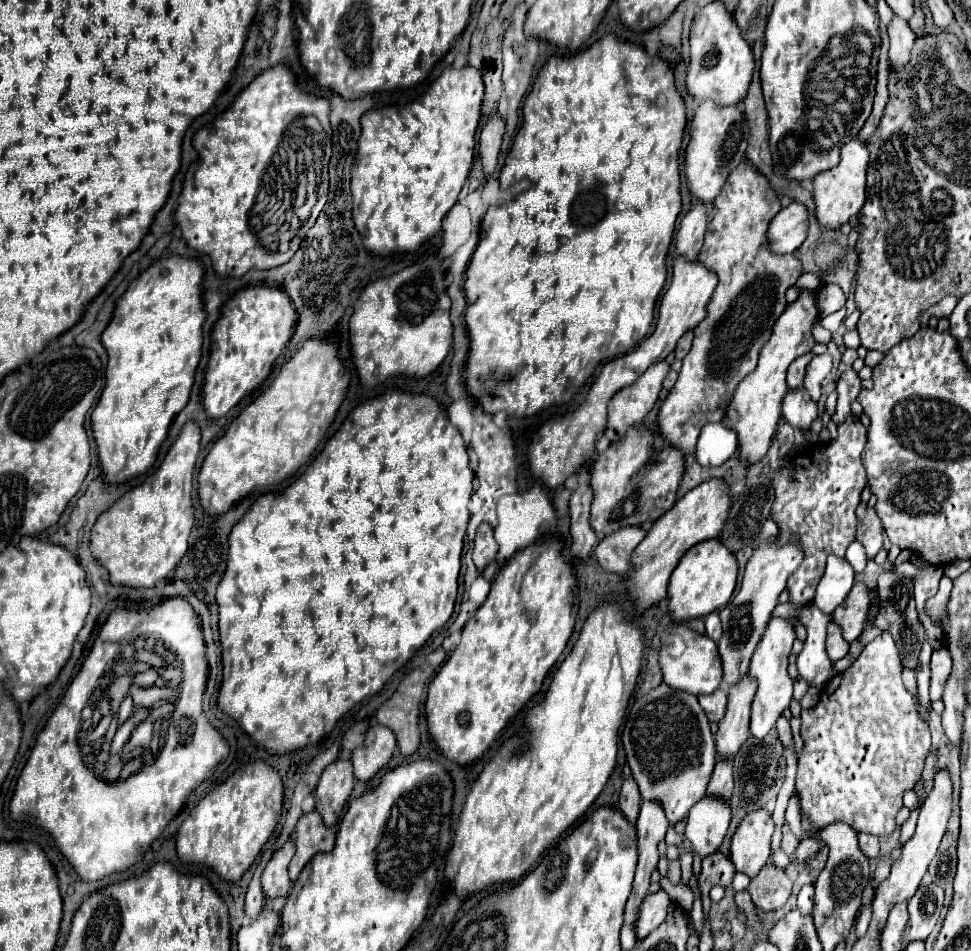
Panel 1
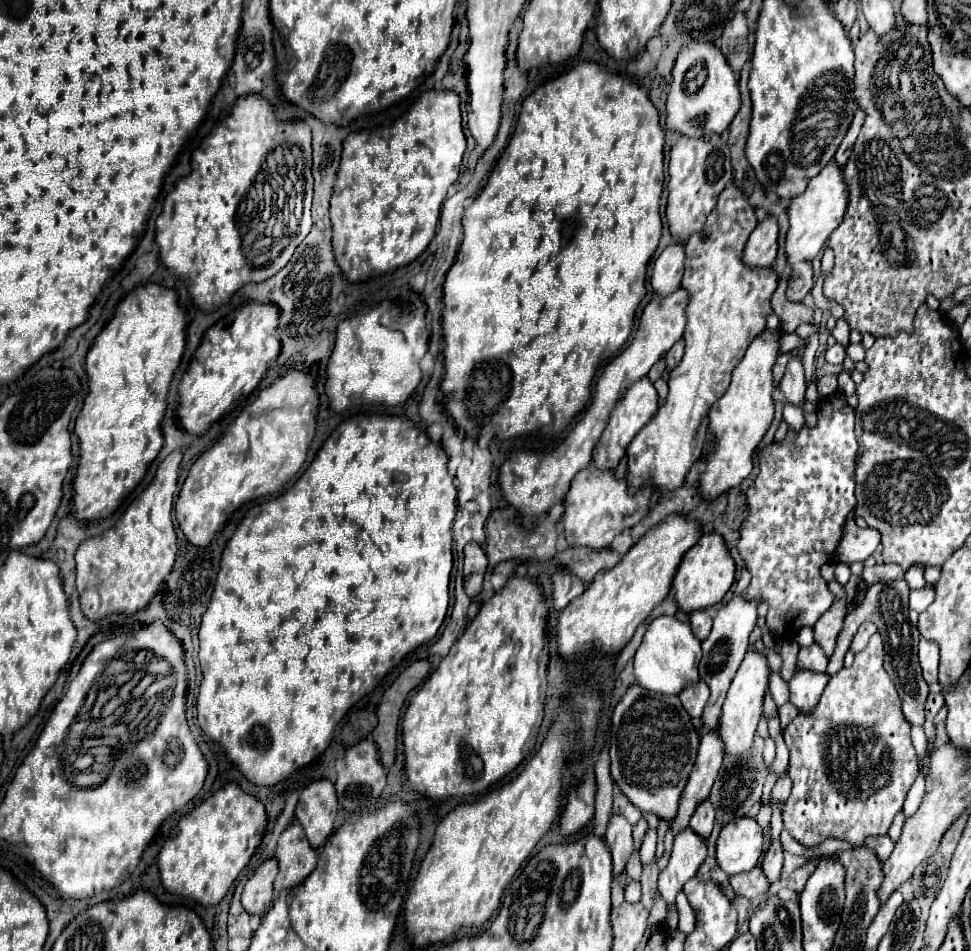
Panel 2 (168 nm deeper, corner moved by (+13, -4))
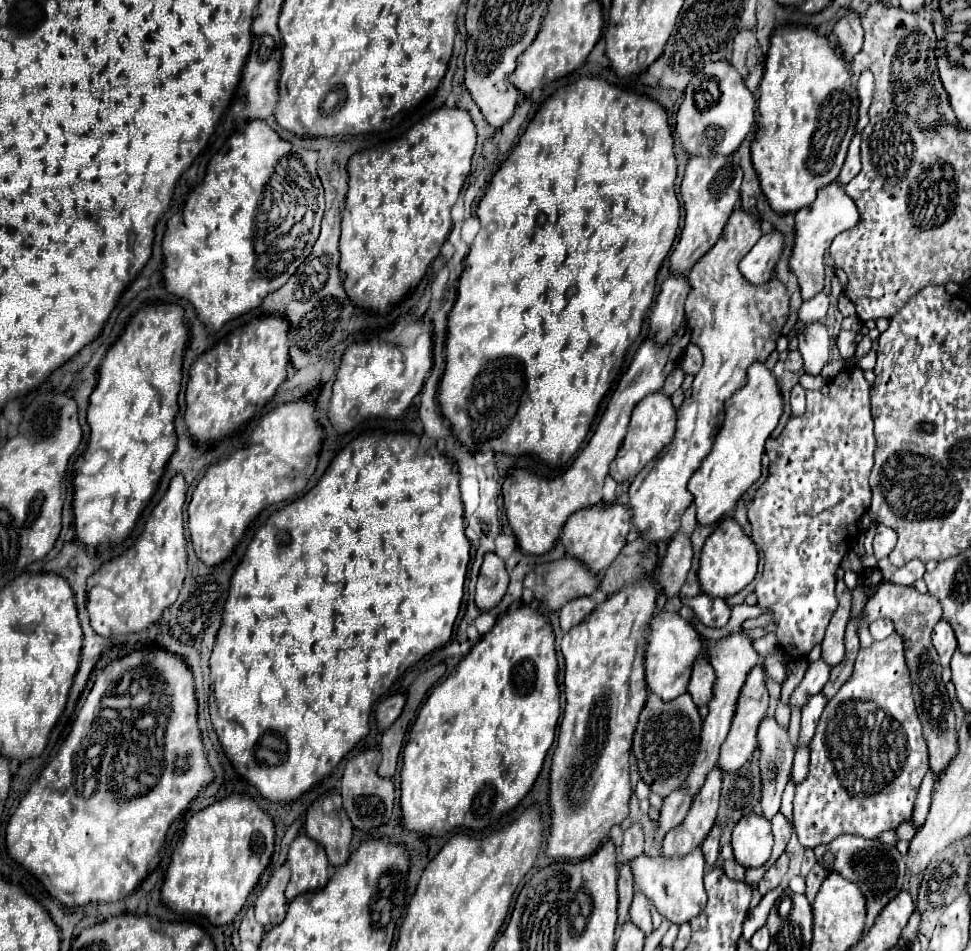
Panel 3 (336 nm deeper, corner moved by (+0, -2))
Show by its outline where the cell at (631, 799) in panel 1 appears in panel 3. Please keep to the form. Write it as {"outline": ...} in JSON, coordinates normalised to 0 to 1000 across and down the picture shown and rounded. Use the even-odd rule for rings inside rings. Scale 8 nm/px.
{"outline":[[[648,906],[644,911],[640,911],[640,915],[637,915],[635,938],[637,938],[637,974],[642,974],[642,970],[646,970],[646,965],[648,965],[648,953],[650,953],[652,938],[654,938]]]}

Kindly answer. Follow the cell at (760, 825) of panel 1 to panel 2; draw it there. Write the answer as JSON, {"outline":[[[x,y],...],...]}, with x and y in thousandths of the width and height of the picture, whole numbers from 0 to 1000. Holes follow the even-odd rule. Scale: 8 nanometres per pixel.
{"outline":[[[760,860],[748,866],[737,885],[739,911],[750,919],[762,919],[779,911],[785,896],[785,871],[777,860]]]}

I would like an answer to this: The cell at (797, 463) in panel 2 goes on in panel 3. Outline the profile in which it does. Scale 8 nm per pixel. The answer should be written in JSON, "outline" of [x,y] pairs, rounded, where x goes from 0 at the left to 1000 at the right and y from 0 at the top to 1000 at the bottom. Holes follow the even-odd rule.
{"outline":[[[876,385],[868,391],[864,391],[858,400],[854,400],[852,404],[852,412],[846,410],[831,410],[831,431],[825,437],[815,437],[811,448],[806,450],[802,461],[792,461],[788,467],[788,477],[792,479],[794,488],[792,488],[792,501],[790,505],[784,509],[784,513],[778,517],[778,524],[771,532],[771,549],[775,553],[775,570],[786,578],[788,585],[788,597],[786,597],[786,606],[780,612],[778,625],[780,625],[780,635],[790,641],[796,648],[796,656],[798,656],[798,669],[802,679],[806,681],[806,686],[817,692],[829,692],[837,679],[848,675],[850,669],[850,660],[858,648],[858,644],[862,641],[862,629],[860,629],[860,599],[864,597],[870,580],[874,578],[881,562],[883,562],[883,547],[895,536],[897,530],[897,515],[895,515],[895,498],[900,489],[900,474],[901,474],[901,458],[900,445],[897,442],[897,429],[895,429],[895,404],[889,395],[889,389],[885,385]]]}

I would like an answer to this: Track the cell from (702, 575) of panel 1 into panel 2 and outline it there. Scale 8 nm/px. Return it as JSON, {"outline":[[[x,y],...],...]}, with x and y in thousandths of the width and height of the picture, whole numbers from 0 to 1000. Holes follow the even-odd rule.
{"outline":[[[737,559],[723,562],[723,566],[702,585],[702,591],[694,604],[692,623],[694,623],[696,637],[702,644],[711,646],[715,641],[727,641],[727,639],[739,635],[756,612],[756,599],[758,599],[756,589],[750,583],[750,576],[748,576],[744,564]]]}

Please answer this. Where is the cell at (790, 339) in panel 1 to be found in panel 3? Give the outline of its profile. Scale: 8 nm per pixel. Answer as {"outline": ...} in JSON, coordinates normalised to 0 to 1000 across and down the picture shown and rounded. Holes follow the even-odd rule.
{"outline":[[[778,381],[769,389],[769,402],[747,423],[747,444],[736,461],[732,477],[724,484],[722,492],[710,505],[710,517],[714,519],[714,530],[718,532],[718,549],[722,553],[732,553],[753,538],[759,526],[769,517],[769,513],[784,501],[784,479],[788,475],[788,465],[800,450],[802,437],[806,433],[806,419],[800,406],[800,397],[788,383]]]}

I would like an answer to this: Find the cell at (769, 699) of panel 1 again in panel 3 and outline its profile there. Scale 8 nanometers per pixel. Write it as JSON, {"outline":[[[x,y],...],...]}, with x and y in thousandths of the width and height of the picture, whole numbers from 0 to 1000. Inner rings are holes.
{"outline":[[[782,698],[778,702],[773,702],[773,707],[767,713],[765,726],[763,726],[763,730],[759,734],[753,768],[751,768],[749,778],[743,784],[743,793],[740,793],[740,801],[738,801],[745,812],[761,810],[773,797],[775,789],[780,787],[780,763],[790,753],[790,740],[792,740],[792,730],[790,730],[790,723],[788,723],[786,715],[788,715],[788,705]]]}

